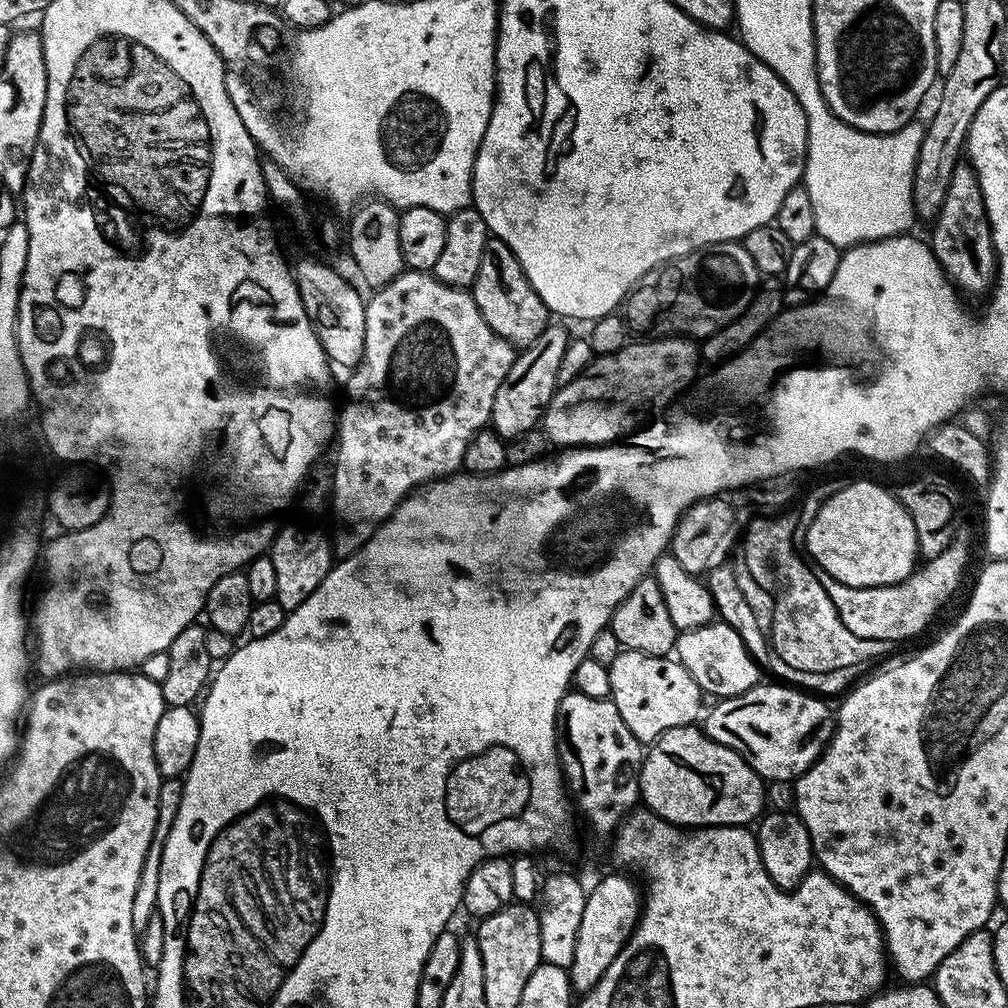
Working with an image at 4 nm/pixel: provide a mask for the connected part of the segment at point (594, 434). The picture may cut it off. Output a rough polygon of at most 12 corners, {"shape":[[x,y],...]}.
{"shape":[[695,339],[630,342],[557,387],[549,445],[631,436],[695,378]]}

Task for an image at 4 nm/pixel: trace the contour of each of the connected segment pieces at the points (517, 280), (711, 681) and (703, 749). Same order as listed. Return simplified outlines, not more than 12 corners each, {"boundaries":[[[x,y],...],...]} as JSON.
{"boundaries":[[[506,242],[470,291],[490,330],[527,348],[550,323]],[[731,623],[681,631],[675,659],[712,698],[760,684]],[[697,725],[664,731],[643,805],[683,828],[751,825],[765,779]]]}

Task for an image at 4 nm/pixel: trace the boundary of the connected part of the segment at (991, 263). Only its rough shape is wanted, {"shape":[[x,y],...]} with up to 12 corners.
{"shape":[[962,162],[931,228],[931,250],[961,293],[996,278],[982,180]]}

